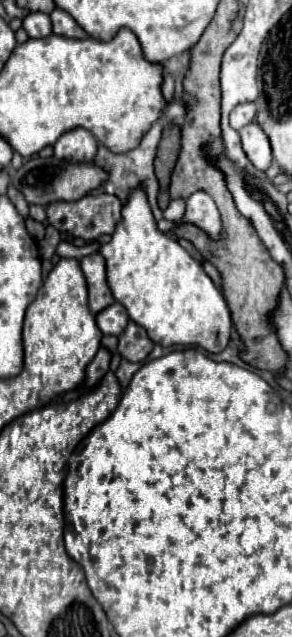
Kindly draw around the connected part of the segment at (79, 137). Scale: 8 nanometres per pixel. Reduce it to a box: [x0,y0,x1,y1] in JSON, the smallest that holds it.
[53,127,97,161]

